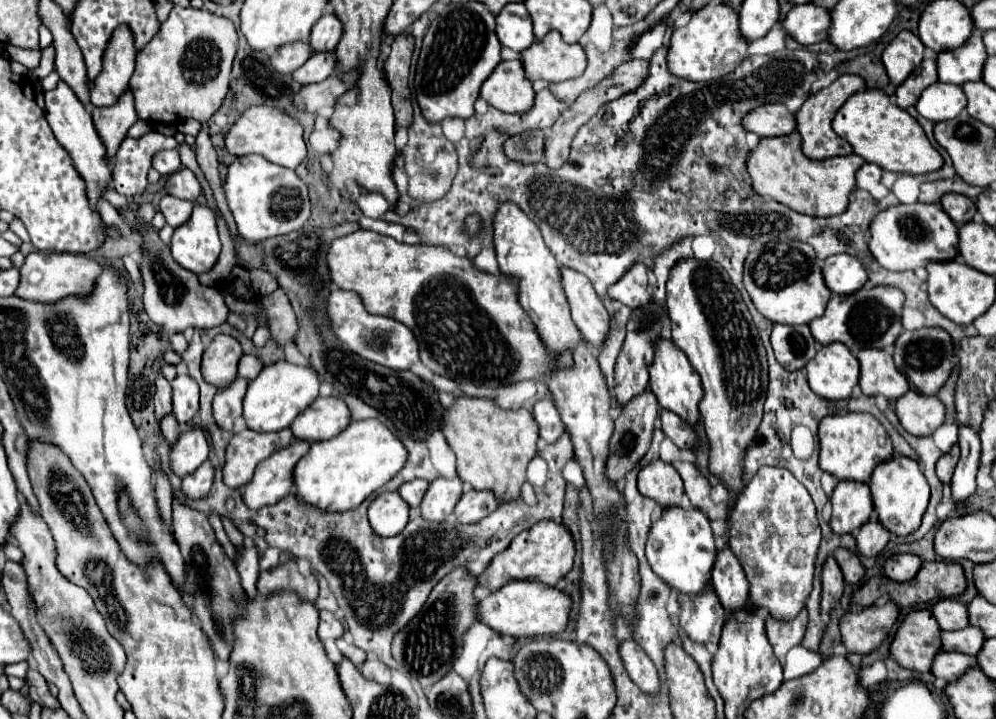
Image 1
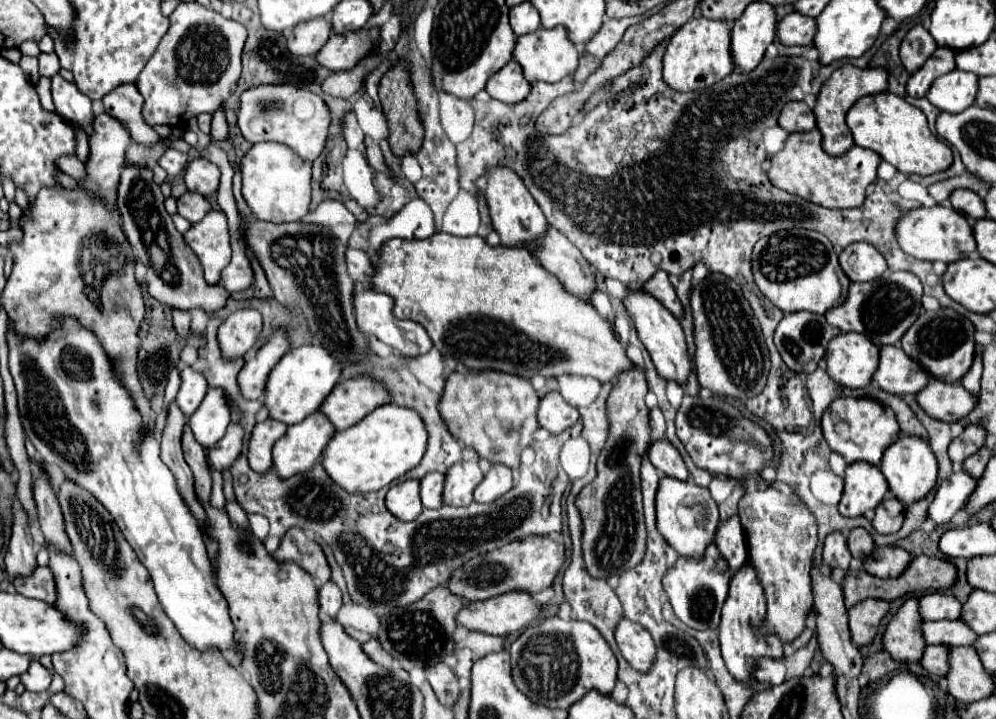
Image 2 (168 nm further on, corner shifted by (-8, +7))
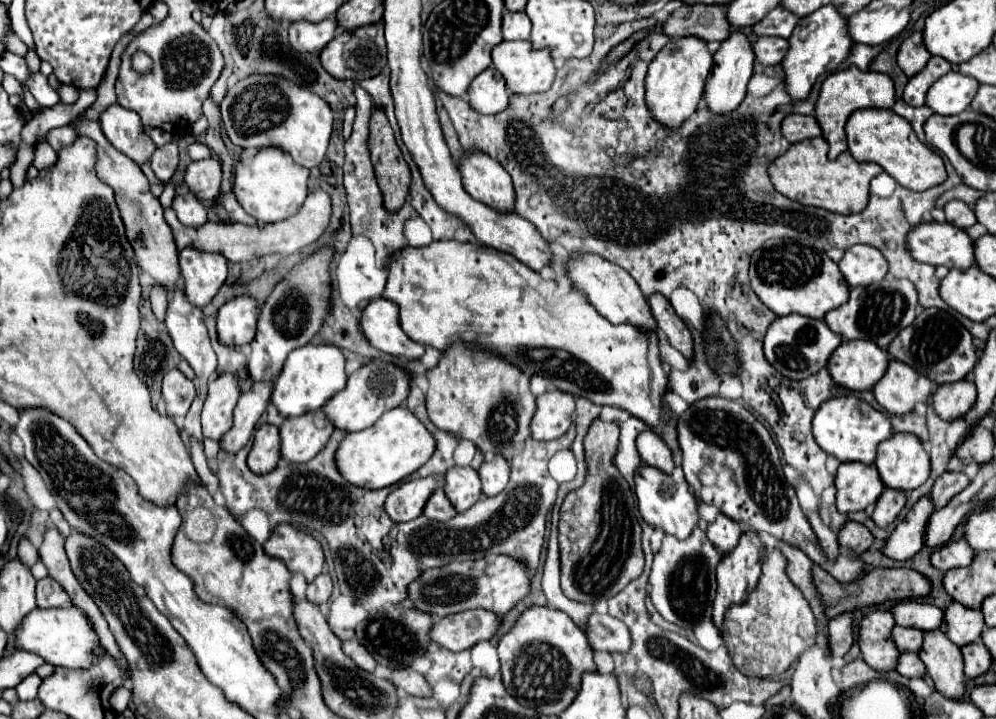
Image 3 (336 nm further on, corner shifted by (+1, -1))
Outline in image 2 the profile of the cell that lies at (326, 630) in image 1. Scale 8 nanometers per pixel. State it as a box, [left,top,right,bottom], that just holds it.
[318,580,342,618]

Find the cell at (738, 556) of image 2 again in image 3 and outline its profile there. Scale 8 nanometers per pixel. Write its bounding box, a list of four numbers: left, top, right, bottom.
[707,514,743,556]

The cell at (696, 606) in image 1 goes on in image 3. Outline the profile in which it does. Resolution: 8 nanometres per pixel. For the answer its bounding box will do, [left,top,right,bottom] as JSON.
[649,528,719,628]

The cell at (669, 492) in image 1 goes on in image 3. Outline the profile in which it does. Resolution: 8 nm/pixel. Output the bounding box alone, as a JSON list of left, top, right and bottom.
[637,432,675,474]

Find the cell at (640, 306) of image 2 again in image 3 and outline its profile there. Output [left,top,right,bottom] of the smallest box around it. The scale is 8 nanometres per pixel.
[567,256,655,332]

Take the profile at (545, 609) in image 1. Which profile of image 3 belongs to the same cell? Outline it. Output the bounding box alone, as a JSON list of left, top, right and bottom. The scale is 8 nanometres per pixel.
[433,610,501,652]

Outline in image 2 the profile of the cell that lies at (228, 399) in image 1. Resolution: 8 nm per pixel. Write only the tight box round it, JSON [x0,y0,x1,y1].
[238,328,290,400]

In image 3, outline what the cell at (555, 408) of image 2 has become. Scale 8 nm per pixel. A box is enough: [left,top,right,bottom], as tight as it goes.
[531,390,575,440]

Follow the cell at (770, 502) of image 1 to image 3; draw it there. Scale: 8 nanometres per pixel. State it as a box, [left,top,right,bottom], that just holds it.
[723,548,815,678]

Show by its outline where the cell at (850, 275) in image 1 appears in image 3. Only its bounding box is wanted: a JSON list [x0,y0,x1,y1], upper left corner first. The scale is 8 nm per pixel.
[839,244,887,286]

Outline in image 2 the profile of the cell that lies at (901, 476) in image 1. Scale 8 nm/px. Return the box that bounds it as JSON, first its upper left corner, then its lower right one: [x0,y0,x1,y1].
[880,436,938,506]

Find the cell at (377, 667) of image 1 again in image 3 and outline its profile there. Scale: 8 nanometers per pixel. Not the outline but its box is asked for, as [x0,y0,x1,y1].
[343,640,377,672]

